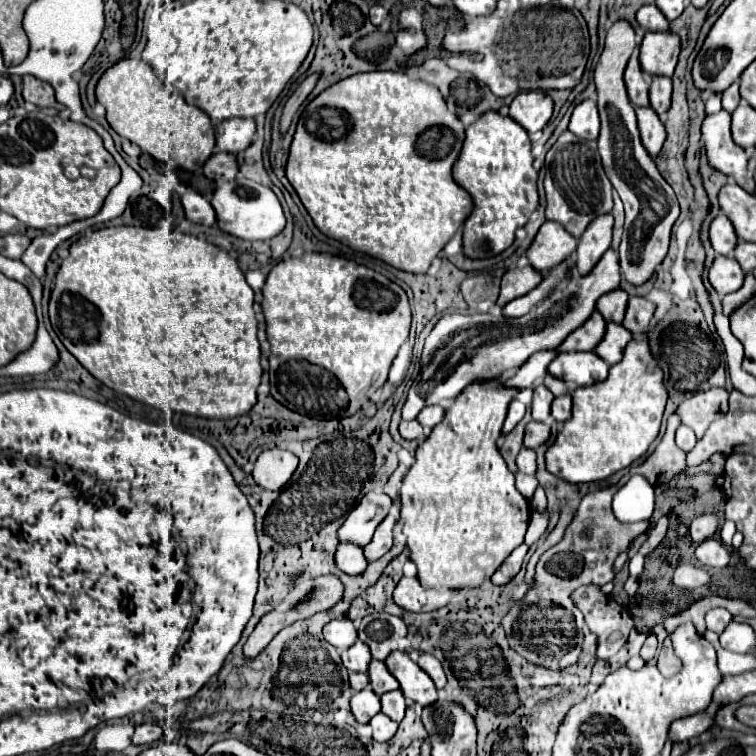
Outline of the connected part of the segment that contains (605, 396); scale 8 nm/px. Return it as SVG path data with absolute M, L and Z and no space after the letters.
M644 334L642 338L634 338L626 346L624 358L616 366L610 368L606 380L602 380L600 384L576 388L572 392L572 418L564 422L564 428L558 434L556 442L548 448L546 468L554 476L558 476L566 482L580 484L580 482L604 480L610 474L618 472L620 468L630 466L636 458L640 458L650 448L650 444L658 436L666 400L668 400L668 390L664 386L664 372L650 350L648 336Z

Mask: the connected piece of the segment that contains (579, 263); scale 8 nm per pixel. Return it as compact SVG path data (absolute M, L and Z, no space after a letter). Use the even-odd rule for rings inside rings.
M606 214L606 216L598 216L586 228L576 250L576 270L580 276L586 276L600 260L600 256L610 248L612 224L614 224L614 218Z

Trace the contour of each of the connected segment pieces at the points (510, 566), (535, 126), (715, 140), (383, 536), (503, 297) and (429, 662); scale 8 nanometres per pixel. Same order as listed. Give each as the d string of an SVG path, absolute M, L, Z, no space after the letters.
M526 544L518 546L518 548L508 556L508 560L504 560L504 564L500 564L500 568L492 574L492 578L490 578L492 584L496 584L496 586L508 584L508 582L518 574L518 570L520 570L520 566L522 566L522 560L524 560L526 552L528 552L528 546L526 546Z
M520 92L510 104L510 116L530 134L542 130L550 120L554 102L544 92Z
M726 110L708 116L702 124L702 144L714 168L724 174L732 174L744 190L754 192L754 180L746 182L744 178L748 170L748 154L732 140L730 124L732 116Z
M386 516L380 522L372 542L364 548L364 556L366 556L368 562L378 560L380 556L384 556L390 550L390 546L392 546L392 526L394 526L394 518L392 516Z
M530 266L508 270L502 276L502 288L500 288L500 296L498 296L496 304L502 308L510 300L528 294L540 280L542 280L542 274Z
M426 652L420 654L418 666L434 680L436 688L444 688L446 686L446 674L444 674L444 668L442 668L442 664L440 664L440 660L436 656L426 654Z

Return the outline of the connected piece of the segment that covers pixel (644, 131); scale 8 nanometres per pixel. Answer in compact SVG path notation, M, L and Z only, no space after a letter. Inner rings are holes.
M636 108L636 116L638 116L642 144L644 144L644 148L648 148L648 154L652 154L656 158L656 154L662 150L662 144L666 138L664 124L652 108Z

